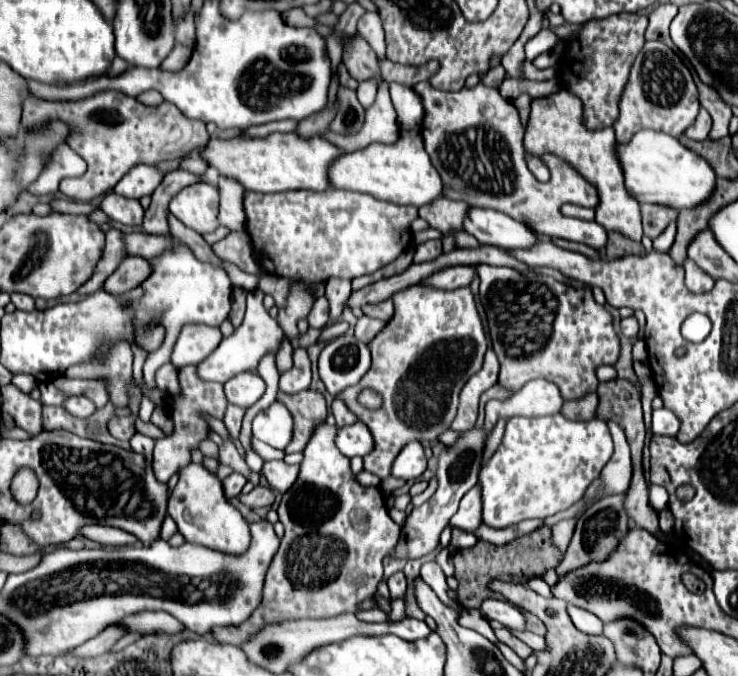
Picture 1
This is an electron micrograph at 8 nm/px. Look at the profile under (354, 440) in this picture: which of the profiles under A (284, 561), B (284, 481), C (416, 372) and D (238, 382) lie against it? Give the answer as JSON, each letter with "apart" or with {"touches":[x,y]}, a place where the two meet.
{"A":{"touches":[337,446]},"B":"apart","C":{"touches":[371,434]},"D":"apart"}

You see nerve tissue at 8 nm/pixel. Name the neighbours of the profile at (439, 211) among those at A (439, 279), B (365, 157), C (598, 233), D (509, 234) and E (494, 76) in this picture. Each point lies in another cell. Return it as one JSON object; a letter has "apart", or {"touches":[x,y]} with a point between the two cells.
{"A":"apart","B":{"touches":[430,202]},"C":{"touches":[456,199]},"D":{"touches":[464,217]},"E":"apart"}

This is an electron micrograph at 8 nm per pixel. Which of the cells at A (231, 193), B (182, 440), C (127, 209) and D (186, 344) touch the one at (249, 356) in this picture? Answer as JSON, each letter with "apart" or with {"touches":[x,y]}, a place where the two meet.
{"A":"apart","B":{"touches":[205,379]},"C":"apart","D":{"touches":[210,352]}}

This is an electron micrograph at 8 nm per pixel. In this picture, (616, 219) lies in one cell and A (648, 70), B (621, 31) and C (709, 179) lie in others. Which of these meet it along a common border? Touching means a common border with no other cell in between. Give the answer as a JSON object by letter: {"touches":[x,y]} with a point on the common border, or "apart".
{"A":{"touches":[615,134]},"B":{"touches":[582,112]},"C":{"touches":[623,176]}}

